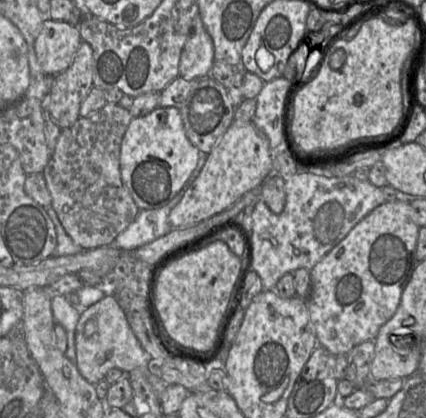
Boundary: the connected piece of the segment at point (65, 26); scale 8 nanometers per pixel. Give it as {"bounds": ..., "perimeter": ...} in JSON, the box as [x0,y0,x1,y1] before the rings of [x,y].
{"bounds":[35,18,82,76],"perimeter":[[[46,18],[35,40],[39,64],[48,76],[65,71],[82,43],[78,26],[67,21]]]}

